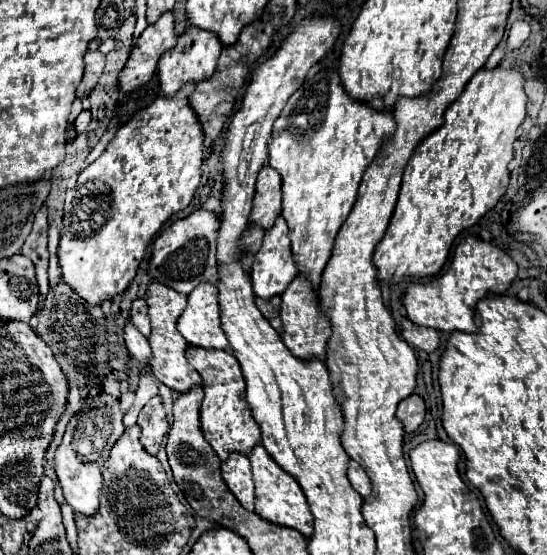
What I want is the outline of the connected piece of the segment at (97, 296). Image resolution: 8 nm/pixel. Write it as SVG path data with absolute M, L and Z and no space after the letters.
M186 83L172 99L160 95L146 109L138 111L116 131L104 153L80 173L76 187L66 193L62 235L58 245L60 273L62 281L88 305L100 305L102 301L114 299L128 289L150 241L174 213L190 205L200 185L204 135L200 131L200 121L188 107L188 97L194 87L194 83Z

